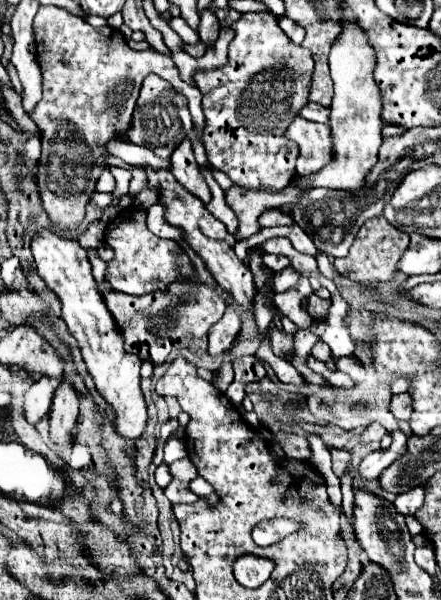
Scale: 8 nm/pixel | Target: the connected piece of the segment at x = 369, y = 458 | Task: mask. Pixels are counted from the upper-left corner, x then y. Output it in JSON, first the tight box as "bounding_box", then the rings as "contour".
{"bounding_box":[358,431,406,481],"contour":[[[394,431],[394,441],[390,445],[390,449],[378,449],[368,453],[360,465],[358,465],[358,477],[362,481],[372,481],[378,479],[378,475],[382,473],[382,469],[388,467],[388,463],[392,463],[394,459],[400,457],[400,453],[404,453],[406,447],[406,437],[402,431]]]}

